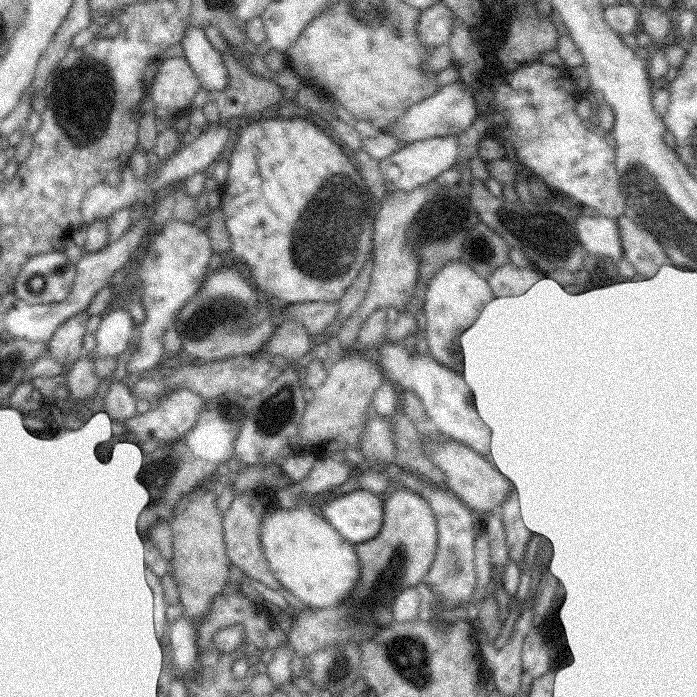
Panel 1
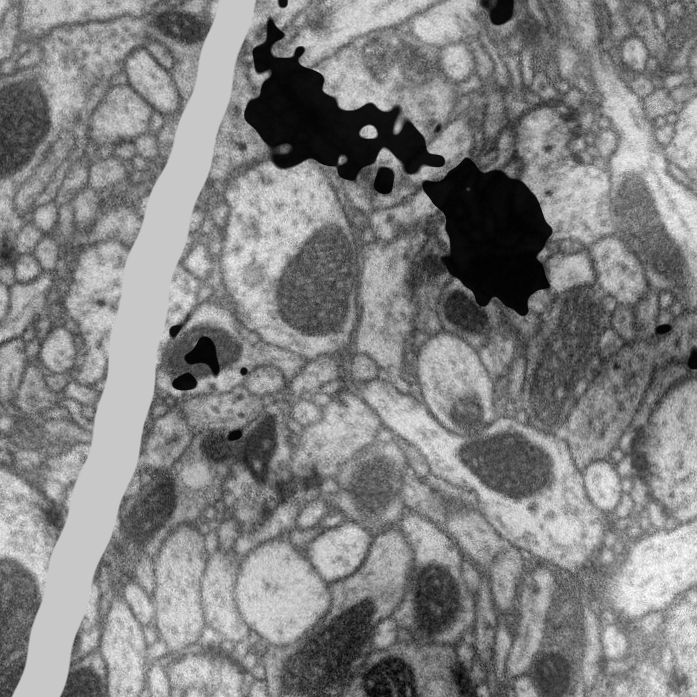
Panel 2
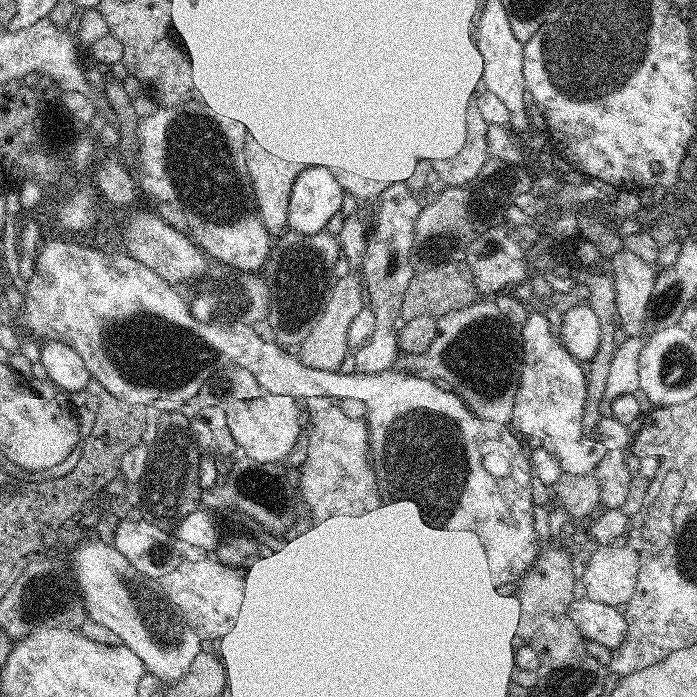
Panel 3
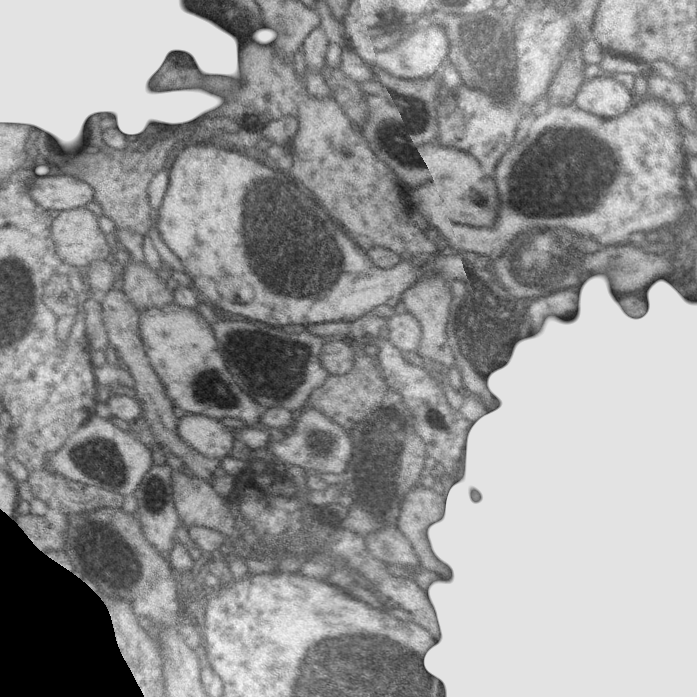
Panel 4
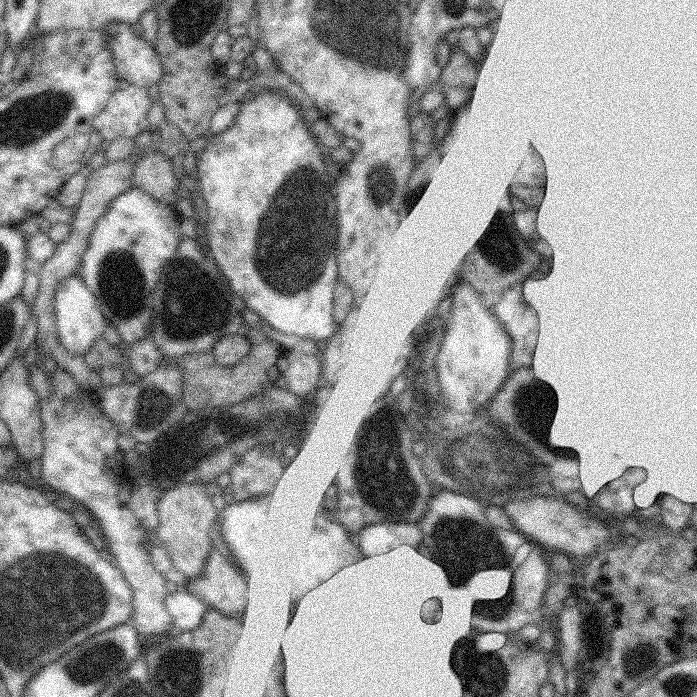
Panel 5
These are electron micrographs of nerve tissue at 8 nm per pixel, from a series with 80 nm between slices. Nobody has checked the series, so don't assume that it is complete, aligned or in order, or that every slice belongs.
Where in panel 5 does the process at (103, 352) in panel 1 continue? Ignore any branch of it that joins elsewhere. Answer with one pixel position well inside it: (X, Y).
(79, 320)

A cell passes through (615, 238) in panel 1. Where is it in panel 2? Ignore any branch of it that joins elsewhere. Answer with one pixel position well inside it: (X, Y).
(565, 273)

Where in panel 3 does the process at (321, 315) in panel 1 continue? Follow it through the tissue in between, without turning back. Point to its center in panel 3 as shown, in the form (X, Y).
(479, 352)

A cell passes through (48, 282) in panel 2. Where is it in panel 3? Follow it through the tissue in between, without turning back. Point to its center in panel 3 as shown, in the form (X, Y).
(621, 378)

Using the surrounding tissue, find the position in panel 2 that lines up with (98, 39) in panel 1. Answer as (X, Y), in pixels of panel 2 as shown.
(23, 71)

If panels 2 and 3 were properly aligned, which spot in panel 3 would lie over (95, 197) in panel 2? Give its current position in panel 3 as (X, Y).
(610, 500)

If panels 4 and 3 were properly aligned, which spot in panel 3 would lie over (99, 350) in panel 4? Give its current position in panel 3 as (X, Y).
(644, 466)

